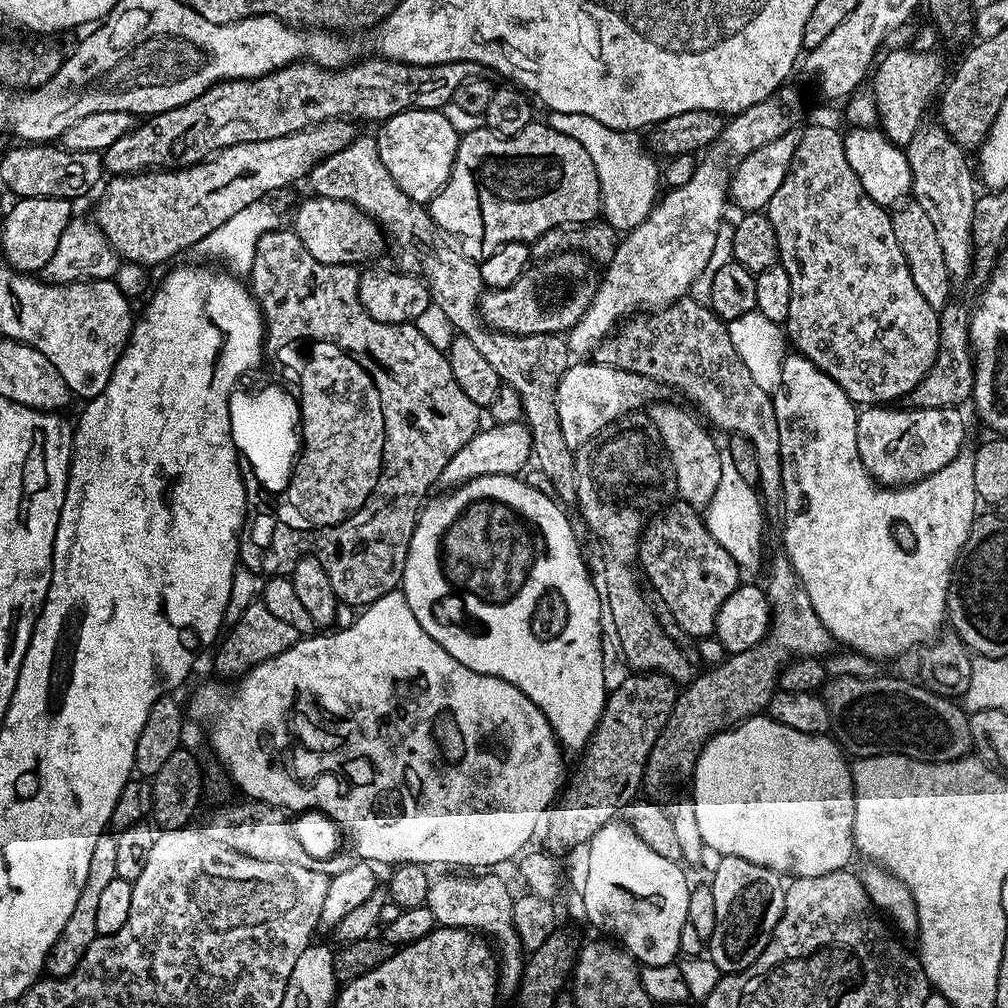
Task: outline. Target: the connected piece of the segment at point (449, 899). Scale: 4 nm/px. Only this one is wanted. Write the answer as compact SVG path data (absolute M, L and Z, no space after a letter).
M492 872L483 873L480 878L458 878L444 876L429 883L425 907L433 914L439 927L466 929L471 932L483 934L495 946L497 957L497 995L501 1001L513 1001L519 990L523 974L526 953L521 945L521 938L517 933L515 921L515 897L501 878Z

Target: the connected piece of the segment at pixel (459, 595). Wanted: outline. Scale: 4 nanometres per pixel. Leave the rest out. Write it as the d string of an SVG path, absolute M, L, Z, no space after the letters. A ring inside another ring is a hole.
M519 475L483 476L451 489L444 494L448 496L440 496L437 500L429 499L416 518L416 529L410 538L402 591L406 602L410 602L410 610L414 610L414 618L418 618L422 630L426 630L426 634L430 634L434 642L438 642L452 657L462 662L462 666L478 674L497 676L510 682L523 696L530 698L544 711L561 745L576 743L577 746L583 746L587 744L588 739L592 737L592 731L600 723L606 699L603 644L605 641L600 630L602 596L594 590L589 565L586 560L584 564L583 558L580 557L580 544L576 541L576 532L572 529L567 514L563 512L565 509L547 491L539 492L534 485L520 479L524 478Z

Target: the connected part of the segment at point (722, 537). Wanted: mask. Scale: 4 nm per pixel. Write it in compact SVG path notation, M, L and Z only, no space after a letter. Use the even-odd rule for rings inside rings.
M735 478L725 479L716 492L716 499L710 501L706 506L706 523L710 534L734 558L737 567L740 568L740 578L744 582L752 582L757 579L756 575L761 575L762 564L760 568L760 543L764 536L764 512L759 499L752 500L754 496L753 485L744 484L741 480Z

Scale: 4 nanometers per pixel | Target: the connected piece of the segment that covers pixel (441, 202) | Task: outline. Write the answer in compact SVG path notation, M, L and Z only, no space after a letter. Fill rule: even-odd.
M531 122L524 130L519 130L513 136L499 136L497 133L492 132L491 129L481 126L461 135L460 145L454 158L454 166L450 170L450 178L441 186L438 195L428 201L426 211L441 233L447 234L452 238L456 236L457 241L455 240L455 243L458 245L459 252L462 255L479 262L490 258L490 254L494 254L499 248L507 244L522 244L537 240L542 234L546 234L546 230L551 228L558 228L566 224L593 223L602 212L598 170L594 170L594 162L590 162L590 154L586 154L586 150L582 150L582 146L578 146L578 142L574 142L574 138L554 130L546 122L540 122L540 124Z

